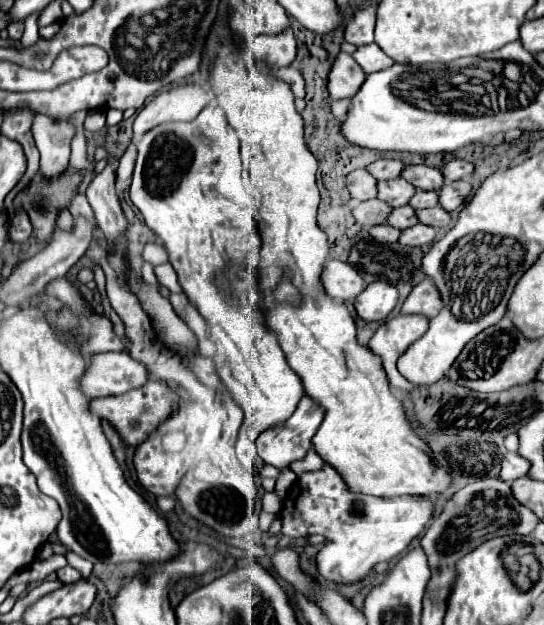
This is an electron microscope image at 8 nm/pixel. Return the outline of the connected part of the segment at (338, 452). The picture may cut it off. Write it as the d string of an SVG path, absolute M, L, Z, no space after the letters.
M233 43L227 57L213 57L209 71L209 85L217 99L217 105L225 111L229 125L235 129L237 139L241 141L241 177L235 181L219 181L221 191L229 201L239 205L247 215L255 217L259 233L263 239L261 245L261 287L267 291L279 283L283 269L291 269L291 281L303 293L303 305L275 305L267 313L267 325L277 333L279 345L285 353L289 367L303 379L305 391L313 397L325 411L325 419L315 433L317 453L329 461L345 479L345 483L359 493L387 497L387 495L437 495L451 485L451 475L447 469L435 465L427 443L419 439L401 407L401 401L389 391L385 371L381 369L379 357L375 357L367 347L359 345L355 339L355 321L349 315L345 305L335 303L321 289L321 271L329 255L327 235L317 227L317 207L319 207L319 189L315 185L317 159L305 147L303 141L303 119L295 109L295 97L289 85L273 77L271 69L255 61L249 47L243 43Z

